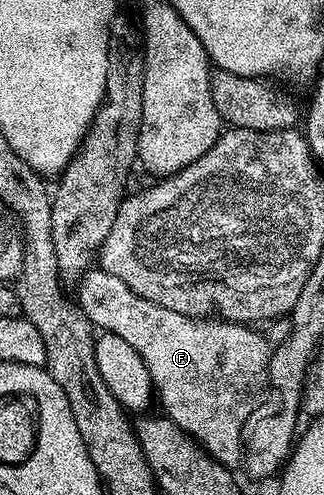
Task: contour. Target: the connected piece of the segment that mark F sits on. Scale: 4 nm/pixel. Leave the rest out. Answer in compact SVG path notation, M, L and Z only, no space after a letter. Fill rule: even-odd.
M99 268L88 271L82 282L83 286L84 295L78 298L80 309L92 321L93 327L114 336L122 336L122 340L126 340L126 344L131 344L134 352L142 356L152 377L158 406L160 402L164 409L161 411L166 417L186 431L214 461L229 468L239 467L244 456L244 401L247 400L252 385L259 378L261 381L268 372L270 345L265 335L248 324L227 320L208 322L212 320L191 318L182 312L162 308L126 288L126 284L118 280L118 276L110 276L110 272Z

